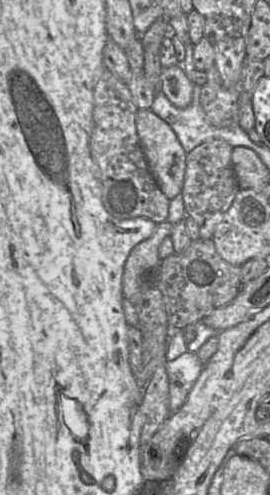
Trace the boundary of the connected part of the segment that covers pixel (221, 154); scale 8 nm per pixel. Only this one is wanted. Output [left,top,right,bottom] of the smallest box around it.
[182,139,240,239]

